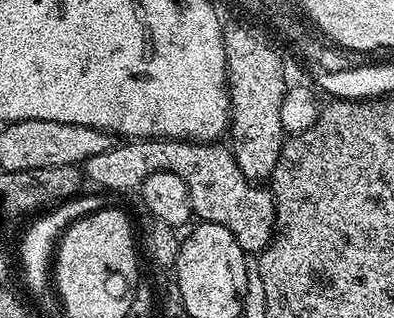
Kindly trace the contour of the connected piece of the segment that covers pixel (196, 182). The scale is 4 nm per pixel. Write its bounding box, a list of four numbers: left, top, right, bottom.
[85,138,274,256]

